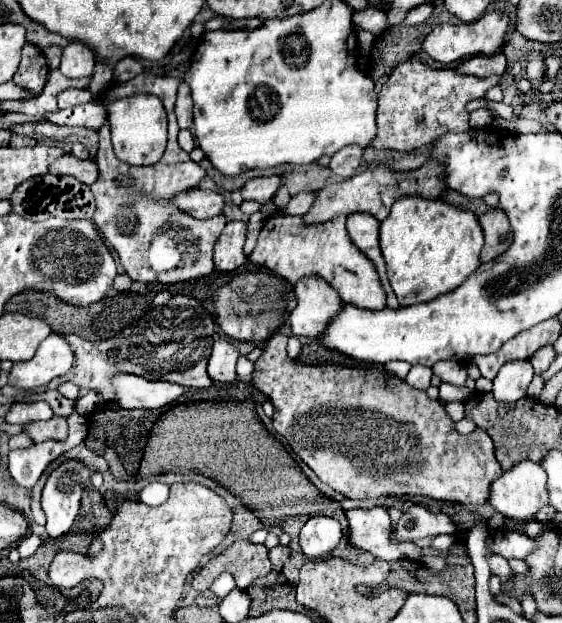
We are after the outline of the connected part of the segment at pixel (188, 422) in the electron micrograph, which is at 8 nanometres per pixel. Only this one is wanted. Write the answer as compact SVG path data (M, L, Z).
M194 402L180 404L168 410L152 428L144 458L140 464L138 478L150 478L164 472L184 474L186 470L204 474L226 490L230 490L236 498L240 498L246 506L250 506L264 524L276 524L284 532L292 536L290 562L304 562L304 554L296 552L296 538L300 528L312 516L330 516L336 518L342 526L342 540L332 556L344 558L356 566L368 566L374 562L372 554L358 552L350 548L348 542L348 520L338 502L322 496L314 484L302 474L296 466L294 458L286 452L286 448L264 428L260 422L254 402Z

